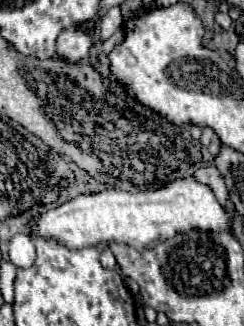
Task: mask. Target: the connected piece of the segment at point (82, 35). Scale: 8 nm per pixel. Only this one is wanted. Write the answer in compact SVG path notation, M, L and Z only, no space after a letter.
M81 26L67 28L57 38L57 56L67 58L69 62L79 62L89 54L93 46L93 36L89 36Z

